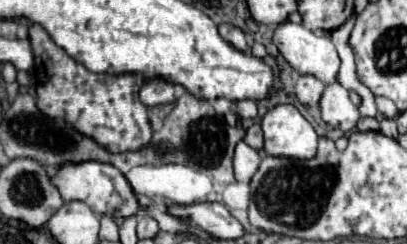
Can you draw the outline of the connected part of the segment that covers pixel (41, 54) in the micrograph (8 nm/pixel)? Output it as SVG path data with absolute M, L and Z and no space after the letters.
M31 25L29 43L35 55L37 107L51 119L67 119L77 131L95 139L109 151L135 151L151 141L147 107L139 101L143 79L139 75L91 73L57 47L41 25Z

